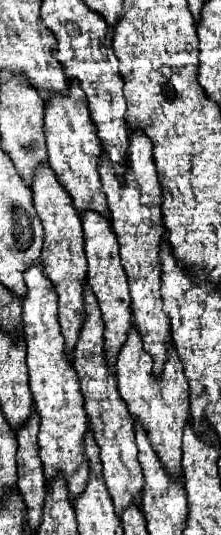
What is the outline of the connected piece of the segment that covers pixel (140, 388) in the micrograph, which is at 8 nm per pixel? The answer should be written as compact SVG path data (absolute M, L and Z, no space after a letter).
M131 324L127 332L127 340L121 346L121 352L117 354L115 370L117 370L117 380L119 380L119 394L127 402L129 414L135 420L141 420L143 428L149 432L149 438L153 440L153 448L157 448L157 454L161 456L161 462L165 464L167 472L179 476L183 426L189 420L189 388L183 378L183 366L181 366L177 350L173 348L171 342L167 344L167 360L165 360L163 372L155 374L153 358L143 350L137 326Z

